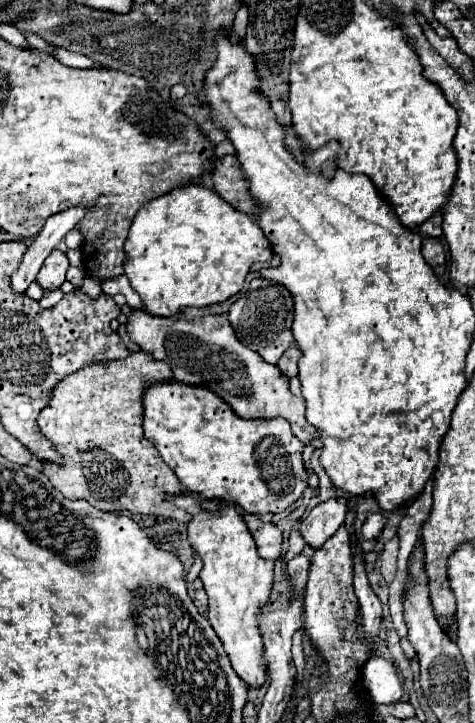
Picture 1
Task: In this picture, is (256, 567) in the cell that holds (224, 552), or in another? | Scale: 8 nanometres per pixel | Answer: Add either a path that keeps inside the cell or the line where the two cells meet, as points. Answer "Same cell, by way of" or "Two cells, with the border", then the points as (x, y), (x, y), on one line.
Same cell, by way of (252, 564)

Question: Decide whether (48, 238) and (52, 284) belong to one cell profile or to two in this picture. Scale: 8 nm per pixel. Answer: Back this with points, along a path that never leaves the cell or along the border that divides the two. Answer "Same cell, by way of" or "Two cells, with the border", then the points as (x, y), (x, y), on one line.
Two cells, with the border (35, 281), (42, 264), (44, 264), (44, 260), (50, 255), (52, 250), (57, 249)

